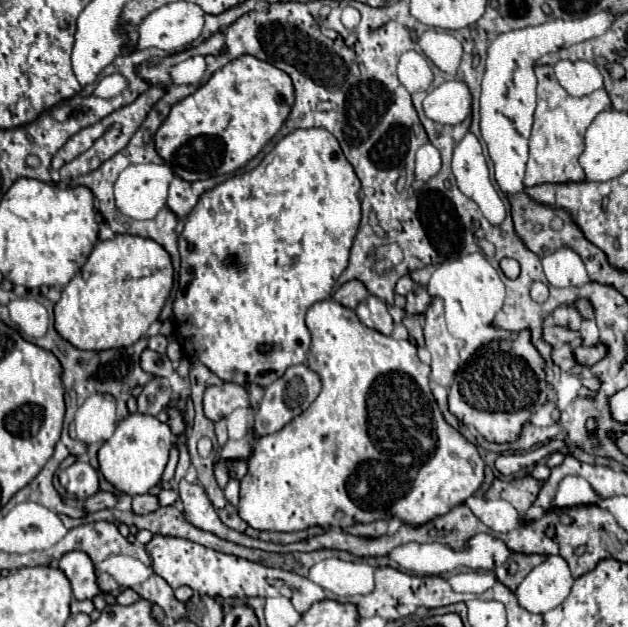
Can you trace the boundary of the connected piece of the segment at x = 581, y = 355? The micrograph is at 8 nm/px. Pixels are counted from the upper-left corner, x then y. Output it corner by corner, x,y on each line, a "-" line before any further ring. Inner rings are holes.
594,345
594,347
576,347
574,349
574,359
578,365
582,367
592,367
594,363
598,363
602,357
606,355
606,347
604,345

